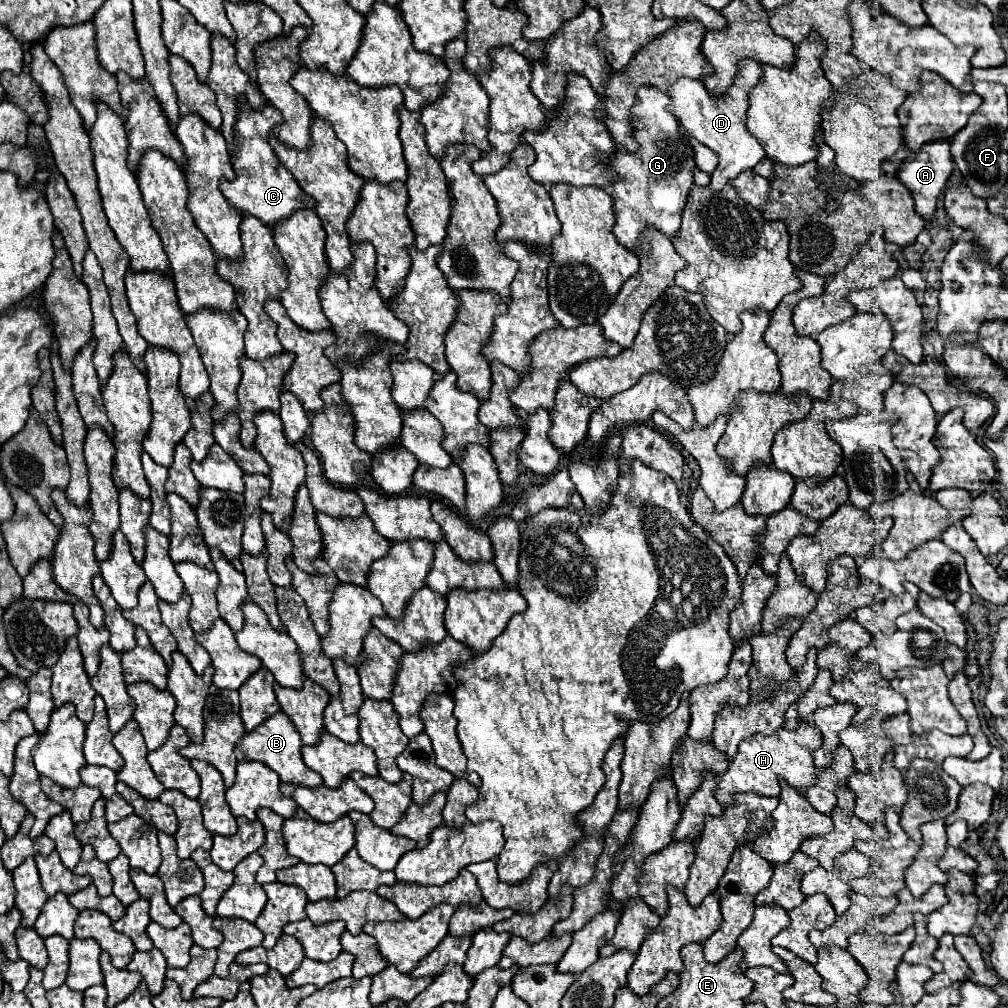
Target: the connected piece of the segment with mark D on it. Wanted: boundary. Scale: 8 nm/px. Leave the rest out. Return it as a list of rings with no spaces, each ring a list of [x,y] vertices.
[[[740,60],[734,84],[728,88],[728,92],[724,96],[710,94],[704,88],[704,84],[700,80],[694,80],[694,78],[678,78],[668,88],[668,96],[670,96],[670,108],[668,110],[674,112],[678,122],[698,142],[702,142],[704,146],[708,146],[710,150],[714,150],[718,154],[718,166],[710,174],[712,176],[710,188],[714,188],[714,190],[722,190],[730,178],[738,176],[744,170],[754,168],[766,156],[766,152],[762,152],[762,148],[758,146],[758,142],[754,140],[754,136],[746,128],[748,92],[750,92],[750,88],[754,88],[754,84],[758,84],[760,76],[762,76],[762,70],[760,70],[758,62]]]

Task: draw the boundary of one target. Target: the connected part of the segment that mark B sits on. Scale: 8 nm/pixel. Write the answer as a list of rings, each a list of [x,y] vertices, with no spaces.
[[[278,710],[274,716],[270,716],[266,722],[262,722],[258,728],[254,728],[254,732],[246,732],[234,746],[234,754],[238,760],[258,760],[264,762],[266,766],[270,766],[282,782],[294,782],[294,784],[302,784],[302,786],[320,786],[322,784],[322,776],[316,774],[314,770],[310,770],[300,754],[300,736],[294,728],[294,724],[290,722],[290,718]]]

